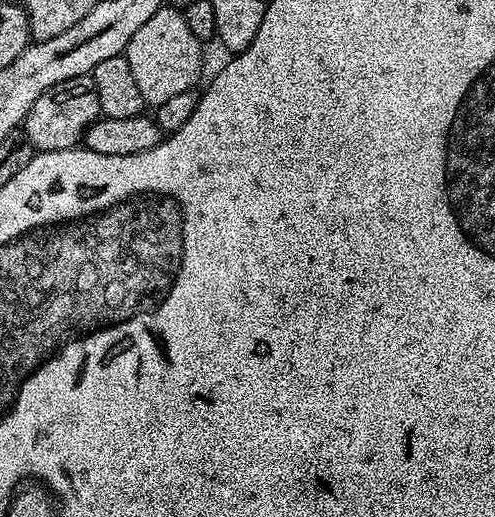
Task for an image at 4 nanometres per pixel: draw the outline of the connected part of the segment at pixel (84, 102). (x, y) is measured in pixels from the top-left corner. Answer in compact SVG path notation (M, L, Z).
M76 77L51 87L39 95L39 99L35 99L35 107L31 107L23 126L23 136L34 150L42 153L76 149L82 144L89 126L100 117L99 95L93 89L92 80L89 77Z

